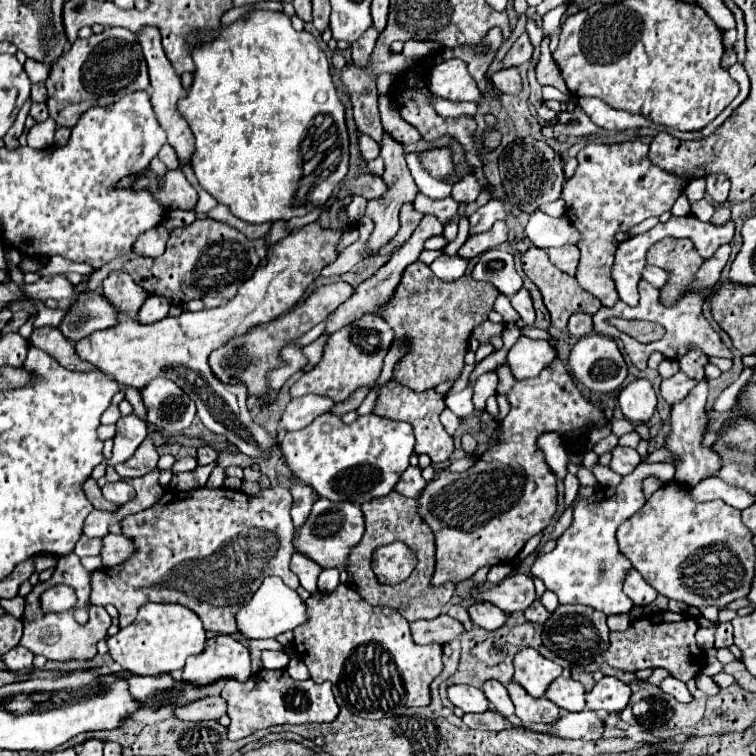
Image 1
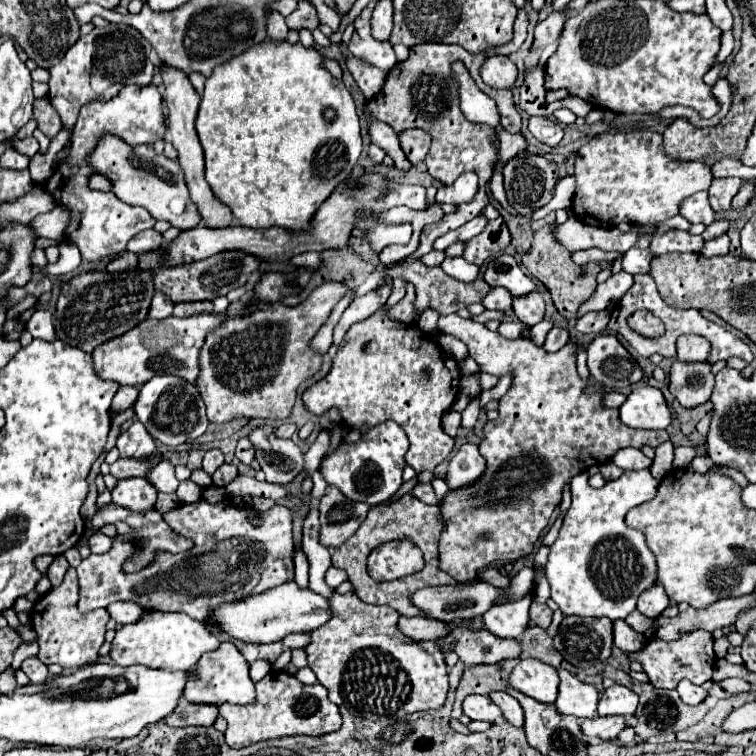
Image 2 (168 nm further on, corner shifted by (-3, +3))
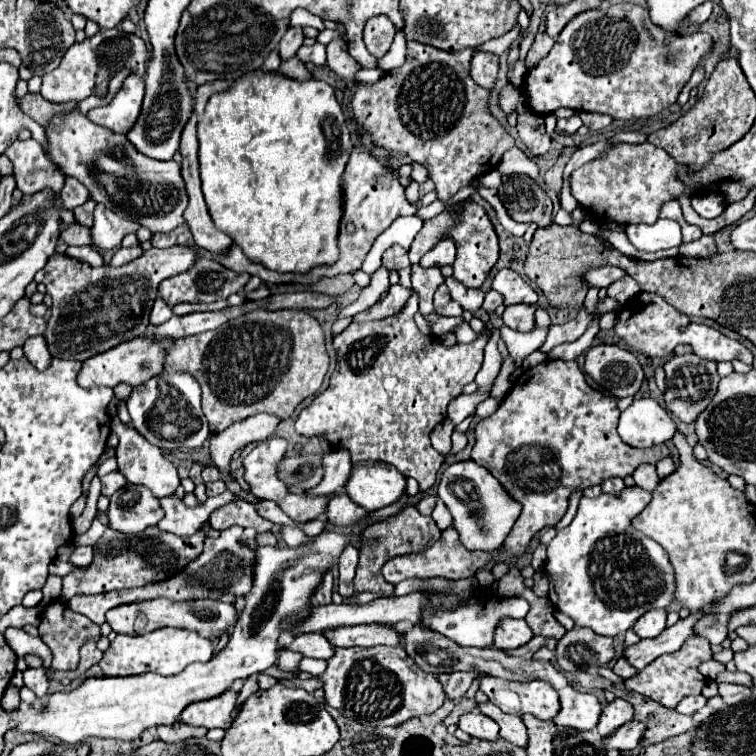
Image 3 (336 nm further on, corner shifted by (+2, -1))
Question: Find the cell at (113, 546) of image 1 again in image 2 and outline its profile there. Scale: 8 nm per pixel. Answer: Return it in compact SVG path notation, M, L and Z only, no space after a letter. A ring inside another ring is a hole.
M99 530L99 532L95 532L93 536L89 536L87 542L89 542L89 548L91 548L93 554L103 554L103 552L107 552L107 550L111 548L113 538L105 536L105 534Z

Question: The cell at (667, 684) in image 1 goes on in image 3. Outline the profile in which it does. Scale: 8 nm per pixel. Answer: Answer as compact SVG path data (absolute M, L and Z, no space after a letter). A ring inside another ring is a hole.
M700 694L700 696L686 696L678 706L676 706L676 710L680 712L680 714L694 714L694 712L698 712L702 706L706 704L706 698Z

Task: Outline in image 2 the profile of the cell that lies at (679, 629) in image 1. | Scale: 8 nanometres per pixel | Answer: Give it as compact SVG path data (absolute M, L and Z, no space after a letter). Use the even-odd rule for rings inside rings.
M703 630L683 632L683 636L679 636L677 640L671 640L671 642L665 642L659 638L647 640L639 652L631 652L631 654L627 654L627 658L631 662L633 660L641 662L643 670L647 672L647 676L655 688L669 688L669 690L675 688L681 678L687 678L693 684L703 684L703 682L711 680L713 666L715 666L711 632L703 632Z

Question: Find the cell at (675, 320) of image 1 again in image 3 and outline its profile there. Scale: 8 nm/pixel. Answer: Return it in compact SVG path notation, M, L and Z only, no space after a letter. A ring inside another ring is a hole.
M640 294L632 302L628 302L620 312L618 312L618 324L614 332L636 352L646 354L646 356L656 356L656 358L666 358L672 354L672 350L678 344L690 344L694 354L700 358L710 358L716 362L730 362L730 360L740 360L744 364L752 364L752 352L740 344L738 340L732 340L724 336L722 332L704 326L704 324L694 324L690 318L682 312L678 312L674 306L670 306L664 298L656 294Z

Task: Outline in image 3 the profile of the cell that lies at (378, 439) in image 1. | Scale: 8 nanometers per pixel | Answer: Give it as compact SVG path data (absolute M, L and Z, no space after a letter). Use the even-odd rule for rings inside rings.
M388 464L354 466L346 484L346 494L368 512L394 504L404 492L406 478Z

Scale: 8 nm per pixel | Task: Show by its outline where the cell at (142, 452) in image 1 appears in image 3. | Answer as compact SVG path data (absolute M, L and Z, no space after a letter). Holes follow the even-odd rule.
M110 472L110 474L102 476L100 480L102 480L102 490L100 490L100 492L102 492L104 496L112 496L118 488L126 486L126 478L124 478L120 472Z

